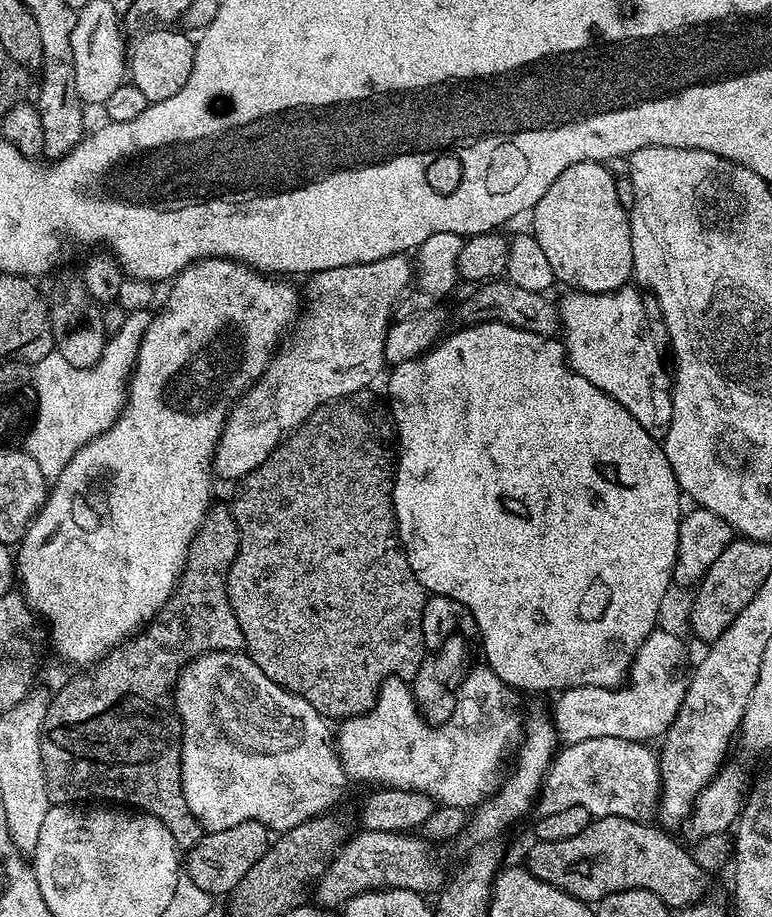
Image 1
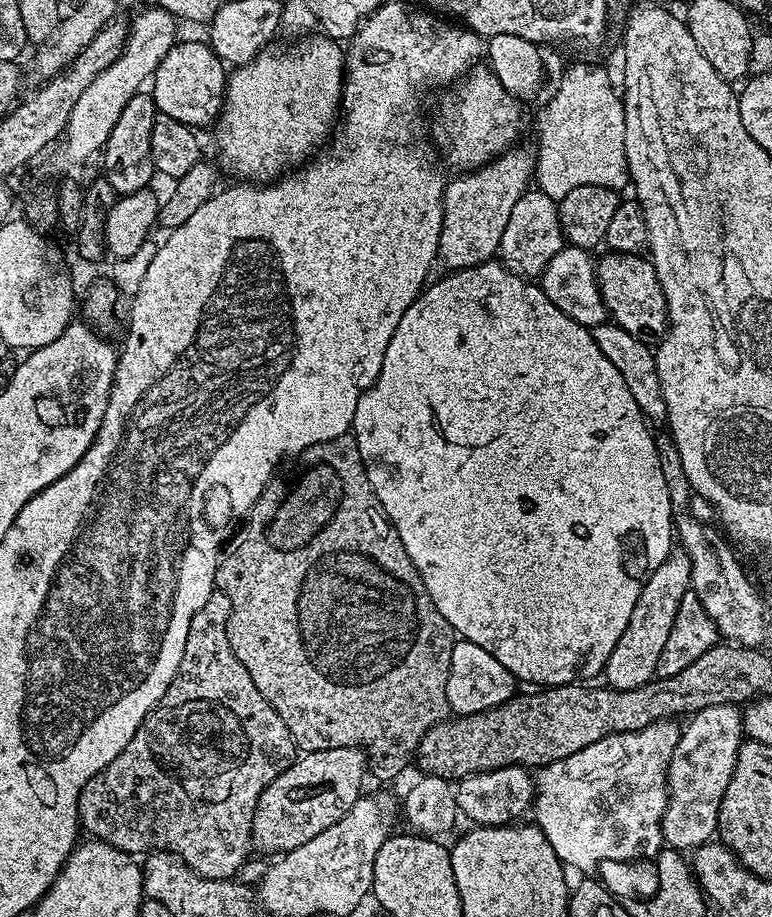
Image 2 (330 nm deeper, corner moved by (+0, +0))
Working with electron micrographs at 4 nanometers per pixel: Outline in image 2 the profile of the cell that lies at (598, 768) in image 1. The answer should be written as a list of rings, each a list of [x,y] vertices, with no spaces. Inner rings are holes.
[[[719,704],[718,706],[706,706],[700,712],[691,713],[688,725],[684,724],[682,735],[677,744],[677,748],[673,750],[673,757],[670,758],[668,772],[668,808],[665,810],[665,816],[661,820],[661,832],[663,834],[663,843],[669,848],[677,850],[695,850],[701,844],[709,843],[717,835],[720,827],[720,807],[722,806],[722,798],[726,794],[726,788],[730,786],[730,778],[734,774],[734,766],[738,762],[738,754],[740,753],[740,745],[745,739],[745,717],[742,715],[741,709],[735,704]]]

